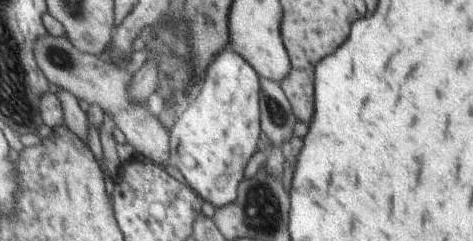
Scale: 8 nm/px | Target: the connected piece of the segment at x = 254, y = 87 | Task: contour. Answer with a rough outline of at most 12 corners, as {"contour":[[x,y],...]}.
{"contour":[[229,46],[169,130],[168,161],[215,209],[258,141],[259,74]]}

